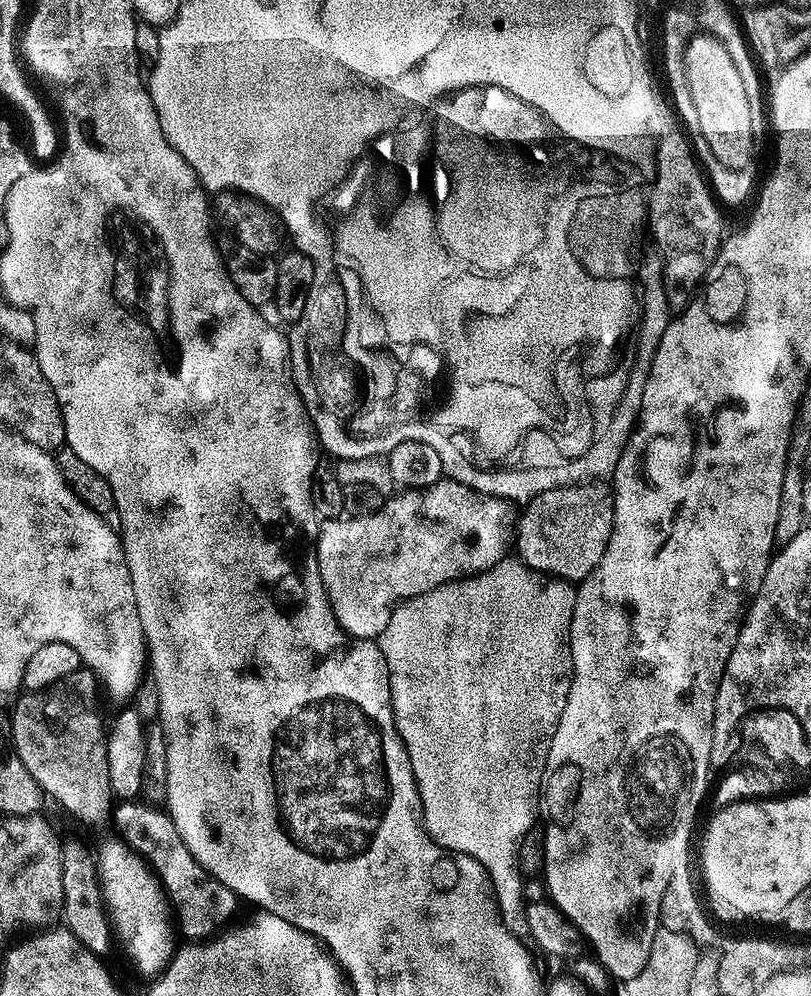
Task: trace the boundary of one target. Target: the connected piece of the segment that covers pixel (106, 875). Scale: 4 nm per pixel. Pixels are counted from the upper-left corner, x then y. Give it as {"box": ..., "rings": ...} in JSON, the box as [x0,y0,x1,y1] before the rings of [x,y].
{"box":[98,842,174,974],"rings":[[[123,842],[115,843],[106,845],[101,850],[100,856],[98,855],[100,883],[104,890],[104,902],[112,922],[112,927],[119,943],[120,940],[124,943],[137,968],[142,972],[159,974],[171,962],[174,955],[174,945],[172,946],[172,932],[174,936],[174,928],[170,923],[170,910],[166,897],[159,885],[159,881],[153,876],[145,861],[137,856],[127,844]]]}

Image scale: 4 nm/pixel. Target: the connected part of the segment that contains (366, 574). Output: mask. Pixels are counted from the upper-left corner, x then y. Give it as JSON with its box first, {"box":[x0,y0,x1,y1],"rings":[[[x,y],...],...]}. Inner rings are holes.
{"box":[316,478,514,640],"rings":[[[441,478],[437,484],[429,488],[397,491],[391,498],[385,499],[384,505],[374,514],[323,521],[320,525],[320,537],[316,540],[316,557],[318,558],[318,570],[322,574],[322,586],[326,590],[330,606],[334,610],[334,618],[343,626],[349,637],[358,640],[376,640],[382,634],[382,630],[386,630],[386,622],[390,622],[390,614],[396,605],[403,604],[404,601],[414,598],[418,594],[426,594],[443,584],[449,584],[451,580],[462,580],[490,570],[490,566],[494,566],[499,560],[505,559],[509,555],[510,545],[514,540],[514,511],[512,512],[512,508],[513,505],[502,498],[487,496],[457,480]]]}

